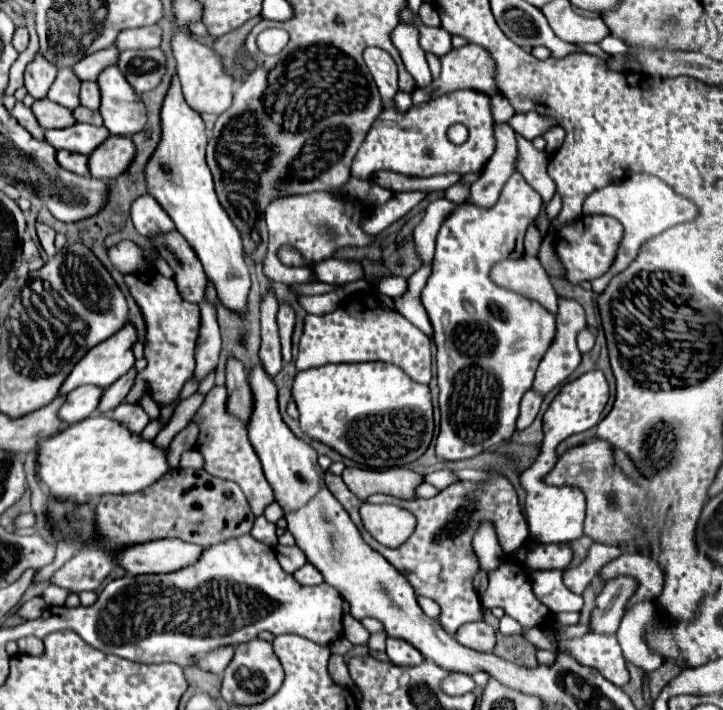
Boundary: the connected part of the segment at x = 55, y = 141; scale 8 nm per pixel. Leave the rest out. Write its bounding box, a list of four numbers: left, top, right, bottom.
[44,123,110,155]

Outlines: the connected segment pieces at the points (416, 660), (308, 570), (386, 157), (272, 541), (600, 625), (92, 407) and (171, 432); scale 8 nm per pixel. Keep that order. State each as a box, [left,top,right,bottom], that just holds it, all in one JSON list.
[[386,639,424,665],[294,563,324,585],[352,47,494,179],[250,517,278,547],[590,577,636,635],[58,385,102,425],[154,392,204,447]]

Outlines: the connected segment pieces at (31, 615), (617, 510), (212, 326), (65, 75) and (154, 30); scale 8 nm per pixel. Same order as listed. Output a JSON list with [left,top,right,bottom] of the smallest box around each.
[[18,597,46,619],[544,439,654,541],[194,280,220,381],[48,67,80,109],[116,25,160,51]]

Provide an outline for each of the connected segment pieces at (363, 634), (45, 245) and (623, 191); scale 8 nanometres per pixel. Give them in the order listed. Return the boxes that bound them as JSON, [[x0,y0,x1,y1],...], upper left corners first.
[[344,617,370,645],[36,223,56,255],[584,173,696,291]]

